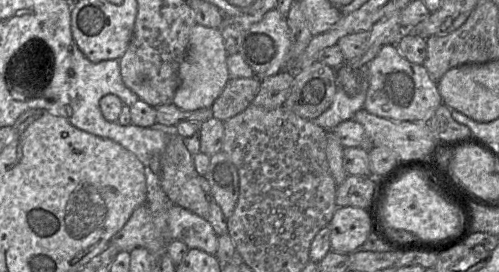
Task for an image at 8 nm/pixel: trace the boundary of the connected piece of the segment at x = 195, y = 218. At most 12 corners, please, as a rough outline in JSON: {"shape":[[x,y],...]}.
{"shape":[[172,204],[170,240],[214,255],[218,235],[197,214]]}

